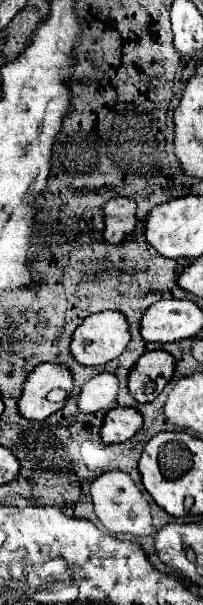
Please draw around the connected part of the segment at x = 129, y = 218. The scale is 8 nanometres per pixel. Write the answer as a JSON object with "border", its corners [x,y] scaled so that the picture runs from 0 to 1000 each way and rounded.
{"border":[[[576,326],[547,329],[517,342],[517,398],[537,402],[596,402],[606,395],[626,395],[626,388],[645,388],[645,382],[665,382],[675,362],[665,362],[665,332],[626,329],[626,326]]]}

